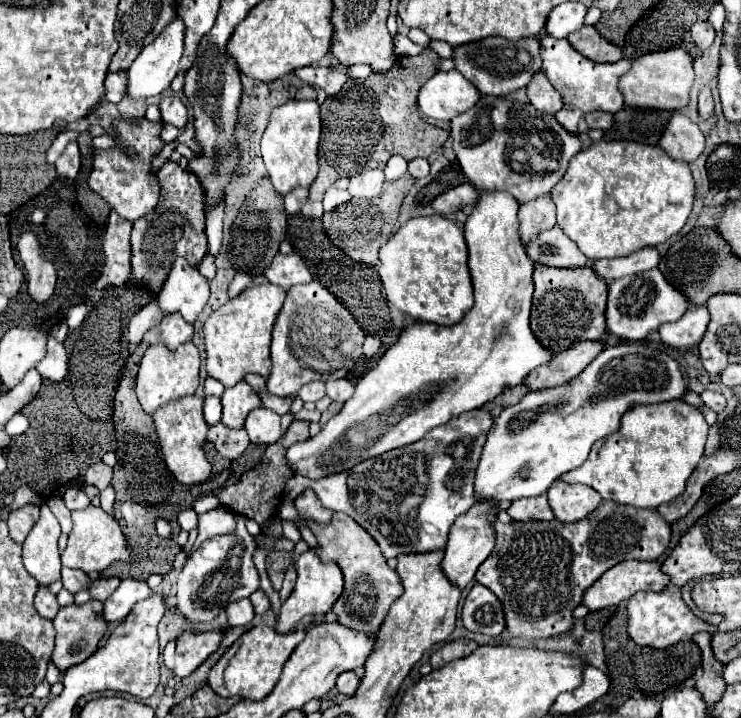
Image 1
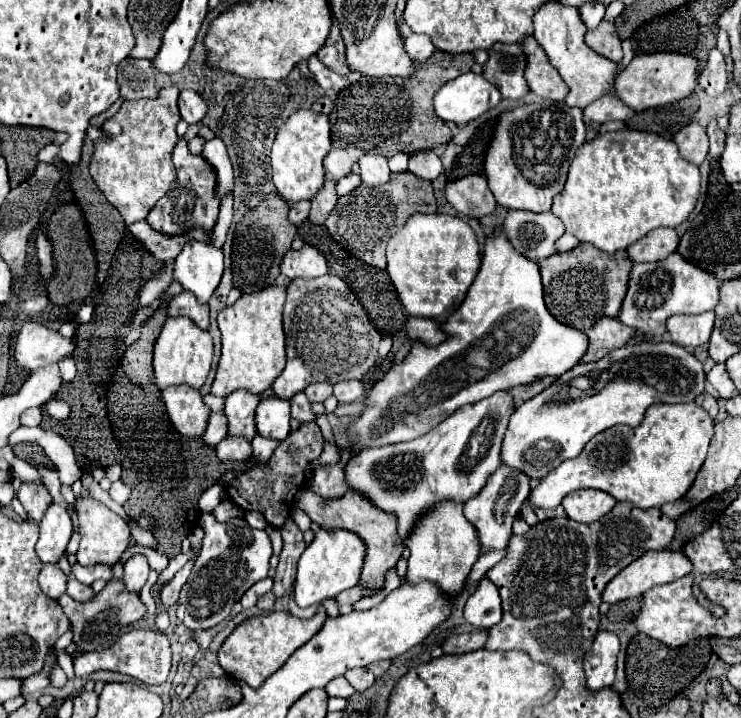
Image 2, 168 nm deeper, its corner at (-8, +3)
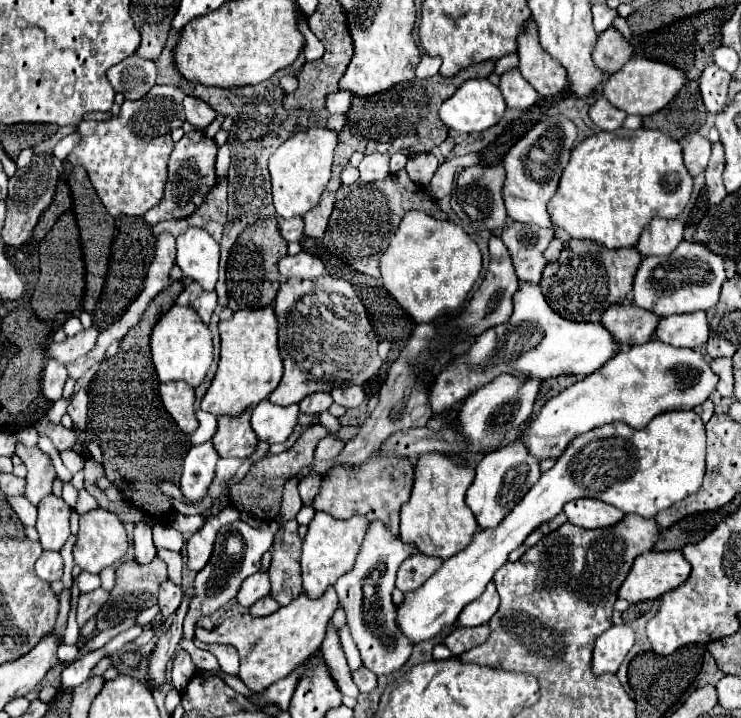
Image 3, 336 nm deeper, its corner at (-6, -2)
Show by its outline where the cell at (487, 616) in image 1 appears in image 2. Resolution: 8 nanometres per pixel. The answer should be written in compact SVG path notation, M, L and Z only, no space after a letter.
M482 579L478 589L468 597L464 607L464 619L478 629L492 629L502 621L502 605L496 585L490 579Z

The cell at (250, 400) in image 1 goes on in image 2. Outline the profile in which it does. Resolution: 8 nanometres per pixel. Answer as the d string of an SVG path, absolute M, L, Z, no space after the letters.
M238 389L236 393L230 393L226 397L224 413L228 417L228 435L242 435L248 441L254 439L256 435L254 411L260 401L262 401L260 395L248 393L246 389Z

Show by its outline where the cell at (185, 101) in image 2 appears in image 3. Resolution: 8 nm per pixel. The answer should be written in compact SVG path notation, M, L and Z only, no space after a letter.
M194 96L184 98L184 108L186 108L186 120L198 130L208 128L216 118L216 110L208 106L204 100L198 100Z

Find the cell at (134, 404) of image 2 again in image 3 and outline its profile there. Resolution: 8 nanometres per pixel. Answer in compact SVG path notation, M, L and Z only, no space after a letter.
M182 280L172 282L172 286L168 290L162 290L162 294L158 294L150 306L146 308L146 314L142 314L140 322L120 340L120 348L118 354L112 356L110 360L104 360L96 372L96 376L90 382L90 408L88 408L88 424L90 430L94 430L94 434L88 436L96 436L100 448L104 454L114 458L114 482L120 486L122 484L122 496L144 510L152 508L152 514L158 518L160 522L168 522L168 518L172 516L172 498L162 494L158 490L158 482L160 480L172 480L174 484L178 484L180 480L180 470L182 470L182 462L184 456L190 450L190 438L178 430L176 422L172 422L170 414L166 412L166 408L160 402L160 394L158 394L158 378L156 378L156 370L152 366L152 358L150 358L150 332L154 328L154 324L158 322L158 318L170 310L170 306L174 306L178 294L182 292L184 284Z

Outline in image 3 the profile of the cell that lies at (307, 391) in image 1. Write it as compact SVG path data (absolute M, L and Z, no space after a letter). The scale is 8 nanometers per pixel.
M318 392L318 394L310 394L306 396L302 402L300 402L300 410L304 414L320 414L320 412L326 412L332 404L332 396L328 392Z

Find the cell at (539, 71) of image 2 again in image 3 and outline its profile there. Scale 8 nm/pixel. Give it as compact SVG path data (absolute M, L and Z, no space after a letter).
M528 20L528 26L518 34L518 70L522 76L536 88L536 92L544 98L556 96L566 86L566 68L560 62L554 62L538 40L538 28L534 20Z

